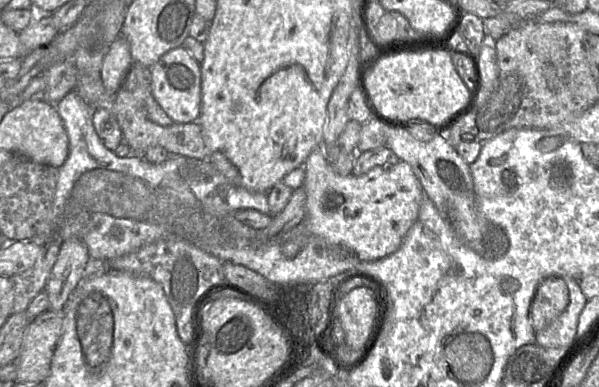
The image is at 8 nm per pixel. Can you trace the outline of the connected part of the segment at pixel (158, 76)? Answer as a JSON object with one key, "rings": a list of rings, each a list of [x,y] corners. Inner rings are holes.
{"rings":[[[183,47],[172,49],[162,55],[150,67],[152,95],[174,123],[192,123],[201,112],[201,67]]]}

